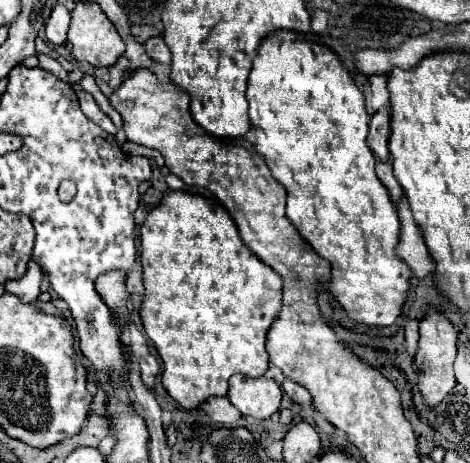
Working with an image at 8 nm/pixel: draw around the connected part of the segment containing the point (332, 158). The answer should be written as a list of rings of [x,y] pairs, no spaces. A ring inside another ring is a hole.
[[[277,31],[273,35],[269,35],[263,43],[261,49],[253,61],[253,69],[249,73],[249,81],[247,81],[247,101],[249,101],[249,117],[253,123],[253,133],[257,137],[257,153],[265,159],[267,167],[271,169],[273,177],[287,189],[287,219],[295,225],[295,229],[299,231],[301,239],[305,243],[311,245],[311,249],[325,261],[329,261],[331,265],[331,277],[329,281],[325,281],[325,291],[341,305],[341,309],[347,313],[347,317],[355,323],[361,323],[365,327],[389,327],[395,323],[395,319],[401,315],[401,309],[407,301],[407,293],[409,293],[409,281],[411,281],[411,269],[409,265],[395,253],[395,247],[399,243],[399,215],[397,215],[397,207],[393,205],[393,201],[389,199],[389,193],[385,189],[385,185],[377,179],[375,175],[375,155],[373,151],[367,147],[367,125],[369,125],[369,115],[365,109],[365,97],[363,93],[357,89],[353,77],[349,75],[349,71],[343,67],[343,63],[339,61],[339,57],[329,49],[323,47],[319,43],[309,43],[307,39],[301,39],[295,33],[285,33],[285,31]]]

